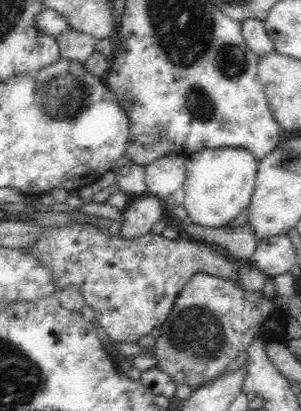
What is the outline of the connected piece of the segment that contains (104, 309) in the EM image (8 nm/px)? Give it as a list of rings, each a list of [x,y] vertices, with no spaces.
[[[92,222],[44,226],[37,240],[23,250],[50,270],[56,290],[67,286],[80,290],[85,304],[96,314],[94,322],[115,343],[138,342],[154,328],[161,328],[177,295],[196,273],[229,279],[242,287],[231,258],[207,242],[169,239],[153,232],[126,239],[120,232],[111,235],[108,228],[100,229]]]

